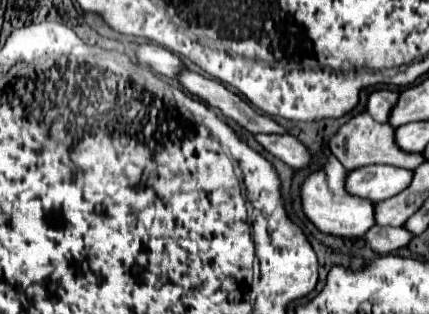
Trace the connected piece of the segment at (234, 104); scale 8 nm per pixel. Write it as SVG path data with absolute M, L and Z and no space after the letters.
M182 70L178 76L178 82L194 96L204 100L208 106L218 108L226 118L232 118L242 128L246 128L252 134L286 134L284 126L280 126L274 118L262 116L256 112L248 102L244 102L238 94L230 92L224 84L204 78L196 72Z

